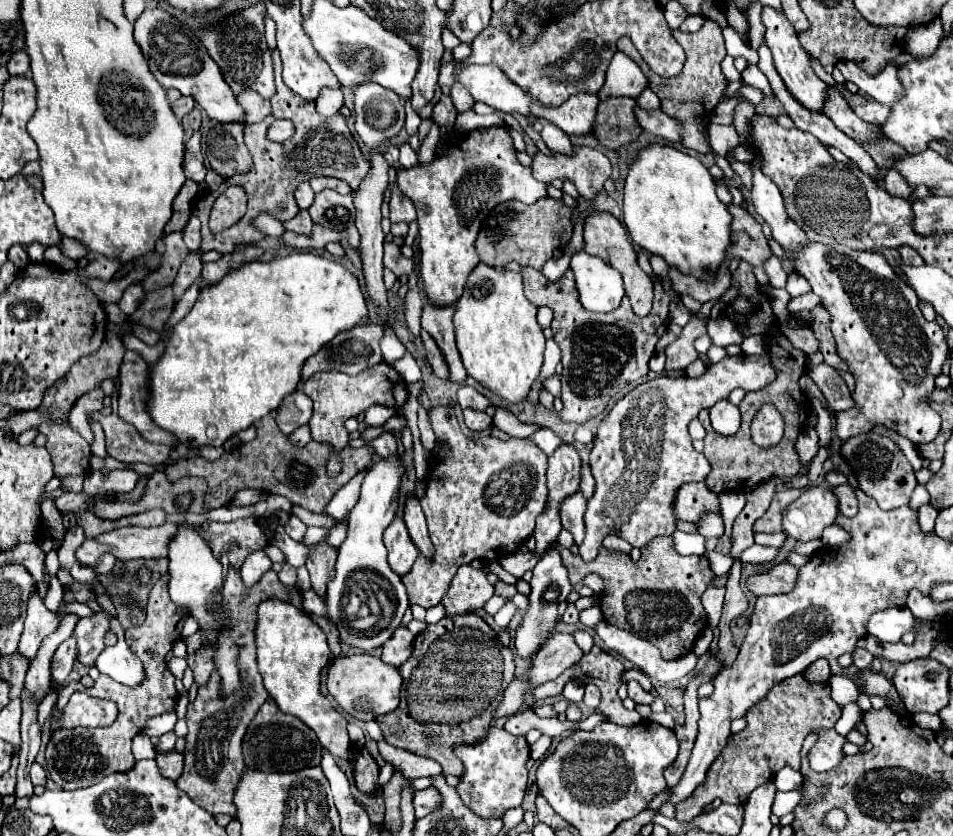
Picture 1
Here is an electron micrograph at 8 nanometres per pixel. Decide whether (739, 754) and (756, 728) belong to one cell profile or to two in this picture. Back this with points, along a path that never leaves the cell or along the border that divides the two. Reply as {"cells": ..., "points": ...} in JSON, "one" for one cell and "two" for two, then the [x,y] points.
{"cells":"one","points":[[747,743]]}

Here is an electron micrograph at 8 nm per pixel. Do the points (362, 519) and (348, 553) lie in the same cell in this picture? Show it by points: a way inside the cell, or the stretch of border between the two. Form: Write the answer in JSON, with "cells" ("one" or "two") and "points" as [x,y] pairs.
{"cells":"one","points":[[362,537]]}

